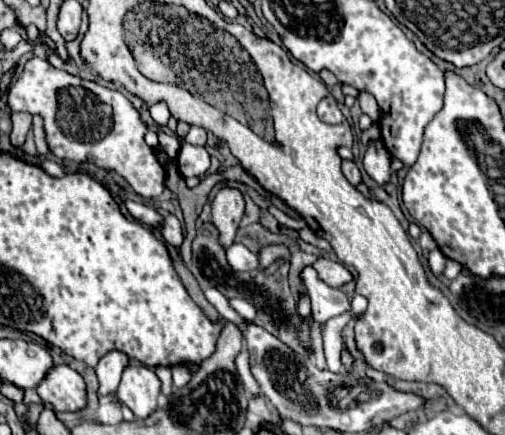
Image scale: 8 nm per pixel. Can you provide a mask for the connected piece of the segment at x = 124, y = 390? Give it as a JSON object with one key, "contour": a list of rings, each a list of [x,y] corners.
{"contour":[[[136,365],[126,367],[122,383],[116,391],[120,403],[124,403],[138,419],[146,419],[156,409],[156,399],[160,395],[160,381],[150,367]]]}

